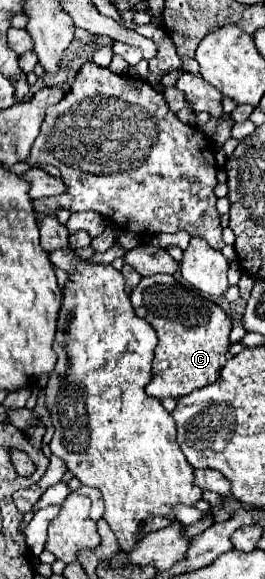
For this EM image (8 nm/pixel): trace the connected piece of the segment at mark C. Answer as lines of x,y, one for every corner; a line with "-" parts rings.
154,274
140,280
130,294
136,316
148,320
158,332
158,346
152,360
152,380
146,394
154,398
178,398
204,388
220,376
230,346
232,322
224,310
204,298
194,286
182,284
174,276

